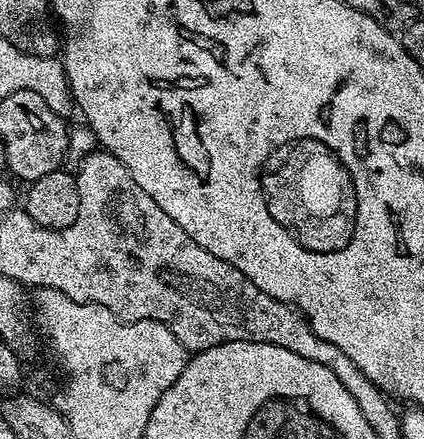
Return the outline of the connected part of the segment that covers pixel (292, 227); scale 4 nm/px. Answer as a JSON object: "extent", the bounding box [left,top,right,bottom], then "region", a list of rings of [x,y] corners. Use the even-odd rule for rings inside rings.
{"extent":[254,136,356,252],"region":[[[290,136],[290,140],[282,140],[282,144],[274,144],[270,152],[266,152],[266,160],[258,164],[258,172],[254,172],[254,180],[258,180],[258,196],[262,196],[262,208],[266,208],[266,216],[278,224],[286,236],[290,236],[293,244],[298,244],[302,252],[335,252],[345,250],[354,245],[356,235],[356,182],[354,172],[350,172],[350,164],[338,156],[338,148],[326,144],[326,140],[318,140],[318,136]]]}

